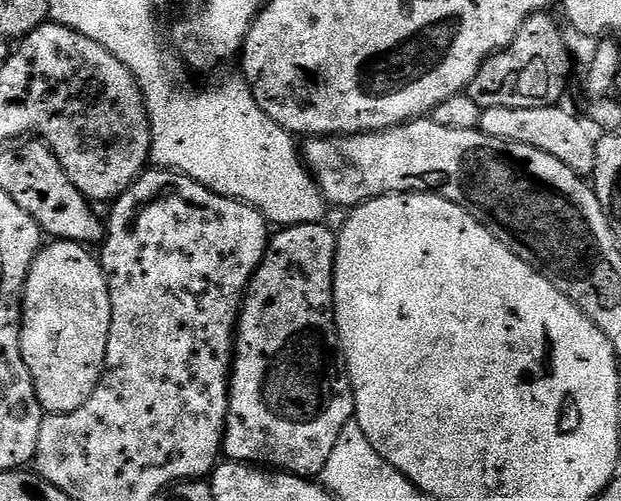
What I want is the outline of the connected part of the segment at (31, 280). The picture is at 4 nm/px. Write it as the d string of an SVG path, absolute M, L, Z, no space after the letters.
M54 240L40 249L26 275L20 350L46 414L80 410L106 367L112 302L99 257L89 251L93 252L77 240Z

